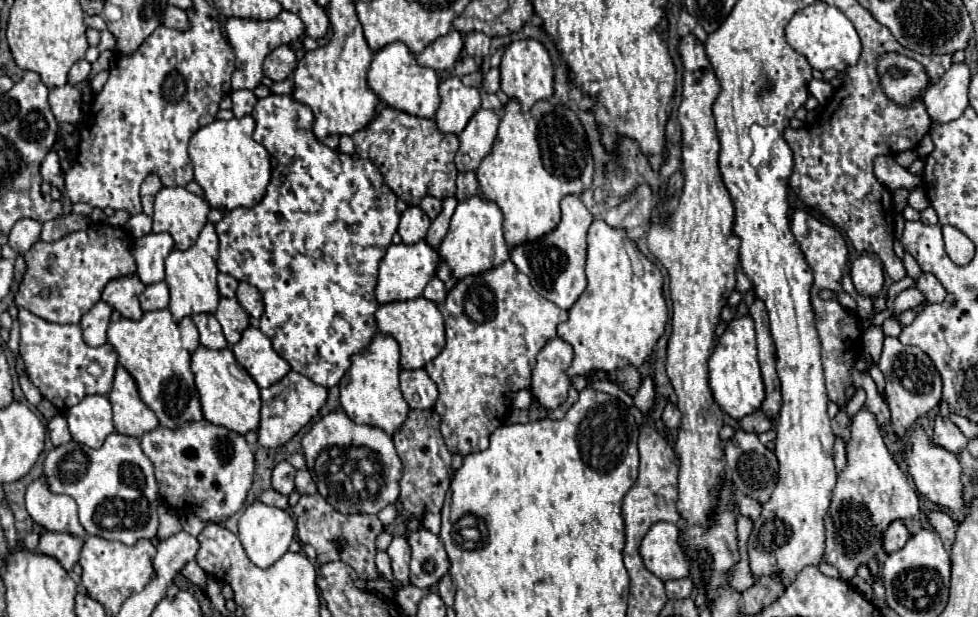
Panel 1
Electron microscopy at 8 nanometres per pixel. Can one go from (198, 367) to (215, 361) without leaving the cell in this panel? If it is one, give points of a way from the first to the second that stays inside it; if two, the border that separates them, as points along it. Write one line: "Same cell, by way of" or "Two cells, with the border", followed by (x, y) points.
Same cell, by way of (204, 358)

